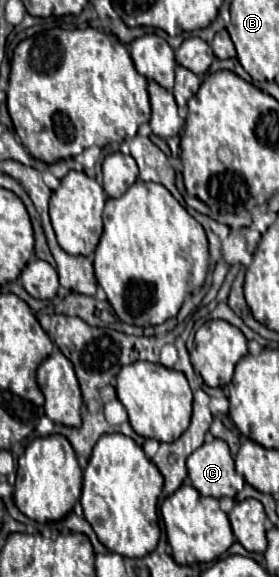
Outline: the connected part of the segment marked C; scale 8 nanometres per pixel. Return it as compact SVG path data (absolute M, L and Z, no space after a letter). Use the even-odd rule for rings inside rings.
M214 439L198 447L188 459L186 469L192 485L210 497L236 497L244 487L244 477L236 473L234 459L230 455L228 443Z

